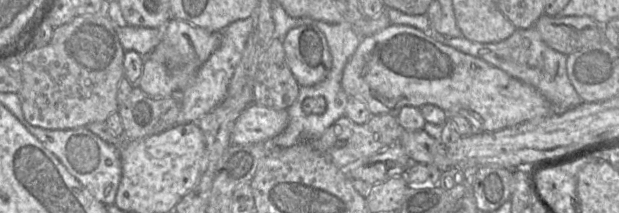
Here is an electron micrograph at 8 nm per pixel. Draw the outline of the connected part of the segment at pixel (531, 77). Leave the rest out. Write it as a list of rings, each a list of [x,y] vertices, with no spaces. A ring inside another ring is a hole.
[[[534,26],[529,29],[516,28],[509,38],[498,43],[479,43],[465,37],[448,37],[438,33],[433,28],[427,30],[426,33],[445,45],[485,60],[510,76],[533,86],[553,105],[555,110],[568,110],[583,102],[569,80],[567,55],[548,46]]]

